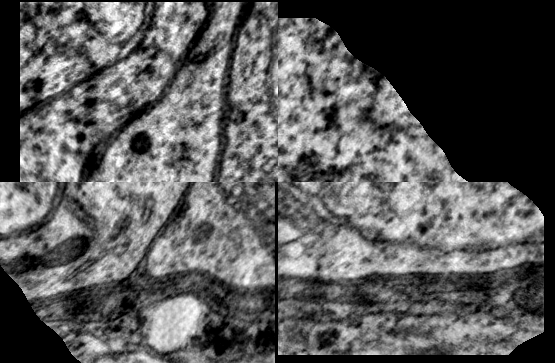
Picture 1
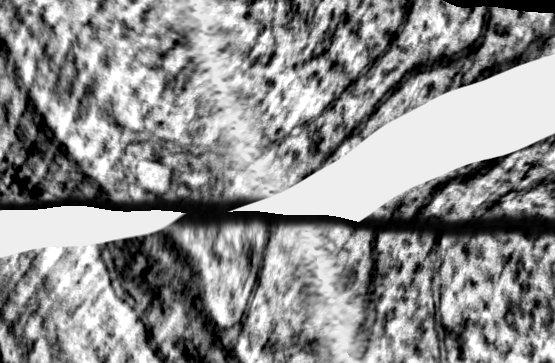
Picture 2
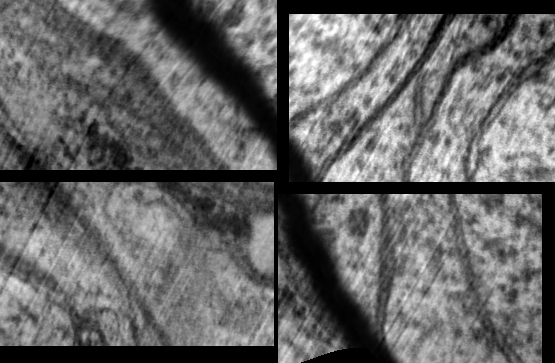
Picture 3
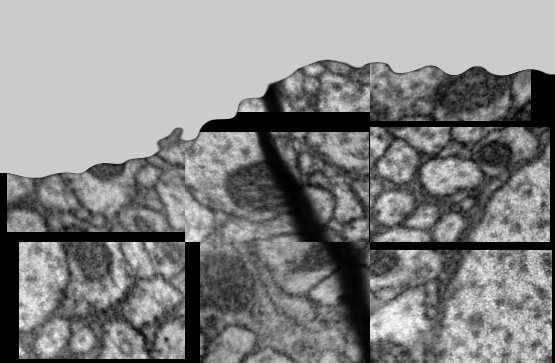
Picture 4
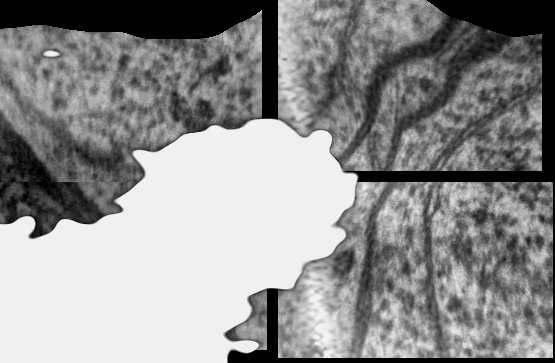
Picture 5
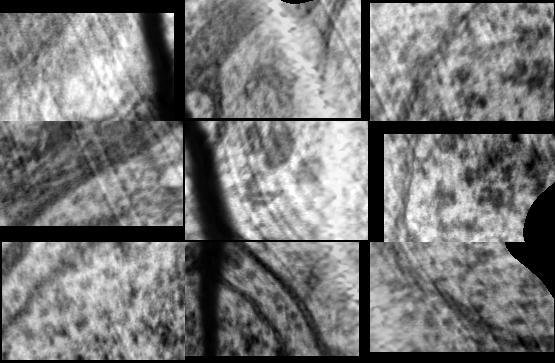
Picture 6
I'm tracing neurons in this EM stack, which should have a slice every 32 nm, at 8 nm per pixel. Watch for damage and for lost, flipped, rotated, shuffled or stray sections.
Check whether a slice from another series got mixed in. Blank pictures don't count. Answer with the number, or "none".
4

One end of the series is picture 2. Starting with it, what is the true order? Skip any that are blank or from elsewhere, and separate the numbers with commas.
2, 6, 3, 5, 1

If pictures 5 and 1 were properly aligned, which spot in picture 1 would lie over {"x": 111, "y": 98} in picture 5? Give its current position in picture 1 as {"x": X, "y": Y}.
{"x": 393, "y": 189}

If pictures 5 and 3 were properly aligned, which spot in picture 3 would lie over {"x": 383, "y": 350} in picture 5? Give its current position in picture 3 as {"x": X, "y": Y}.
{"x": 410, "y": 300}

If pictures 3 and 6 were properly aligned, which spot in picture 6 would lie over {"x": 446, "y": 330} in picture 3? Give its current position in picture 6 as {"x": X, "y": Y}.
{"x": 403, "y": 39}

